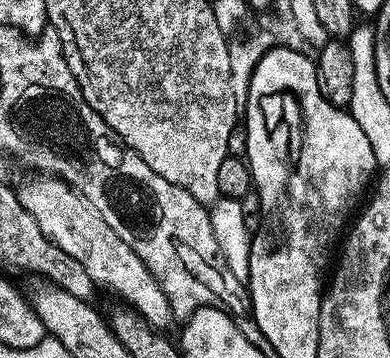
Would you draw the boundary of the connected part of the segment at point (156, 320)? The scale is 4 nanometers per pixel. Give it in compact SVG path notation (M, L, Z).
M31 175L28 181L17 185L17 192L21 207L25 207L25 211L29 211L33 219L37 219L37 227L41 227L43 234L57 247L61 247L65 255L73 255L73 259L77 259L77 263L85 267L89 279L100 290L108 289L109 292L116 293L121 300L128 301L126 304L144 317L152 328L166 330L165 327L172 323L173 316L169 299L165 297L157 279L138 257L138 253L133 251L133 247L105 223L81 194L60 177L50 175Z

